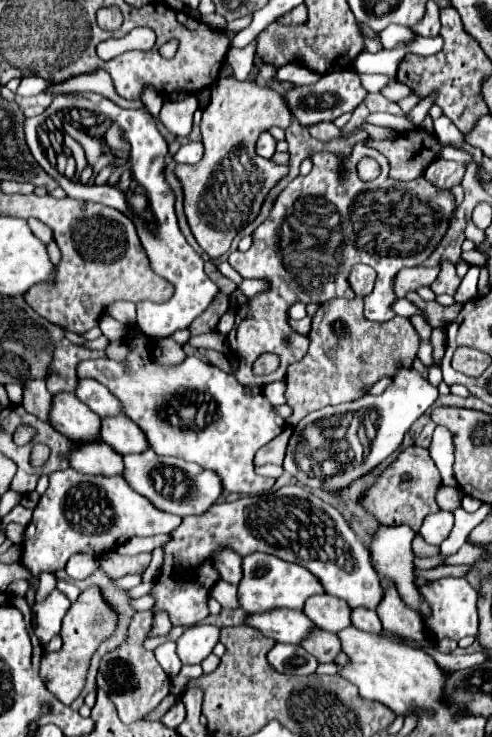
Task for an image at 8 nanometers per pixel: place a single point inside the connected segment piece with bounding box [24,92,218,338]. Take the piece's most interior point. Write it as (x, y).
(170, 255)

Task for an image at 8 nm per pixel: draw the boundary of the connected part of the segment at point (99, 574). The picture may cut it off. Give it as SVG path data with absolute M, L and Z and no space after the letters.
M102 568L94 570L88 578L78 580L78 582L74 582L74 584L76 584L80 590L88 588L90 584L98 584L98 586L102 588L104 598L106 598L108 604L116 610L119 617L116 634L114 634L110 640L106 640L102 646L99 646L94 656L92 656L92 660L90 661L90 674L88 674L88 684L86 684L86 688L82 690L82 694L80 694L80 696L74 700L74 704L72 704L72 708L78 710L78 708L84 704L84 696L96 686L96 677L101 659L108 654L112 648L118 648L120 644L124 644L127 637L129 622L136 612L131 607L131 598L128 596L127 590L116 587L114 585L114 580L112 580Z

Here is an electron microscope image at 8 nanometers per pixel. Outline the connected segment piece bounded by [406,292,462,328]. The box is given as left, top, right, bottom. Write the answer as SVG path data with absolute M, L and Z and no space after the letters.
M408 292L406 294L408 300L412 300L423 312L426 312L432 328L444 328L446 324L450 324L458 312L462 310L462 304L454 304L454 306L442 306L436 301L423 301L416 292Z

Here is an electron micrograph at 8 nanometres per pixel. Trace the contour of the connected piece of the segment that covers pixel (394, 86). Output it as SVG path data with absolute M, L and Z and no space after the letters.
M392 80L392 82L388 82L388 84L386 84L386 86L380 90L380 94L382 94L382 96L386 96L388 100L394 100L394 102L398 102L400 98L404 98L404 96L412 94L412 90L410 90L408 86L400 84L398 80Z

